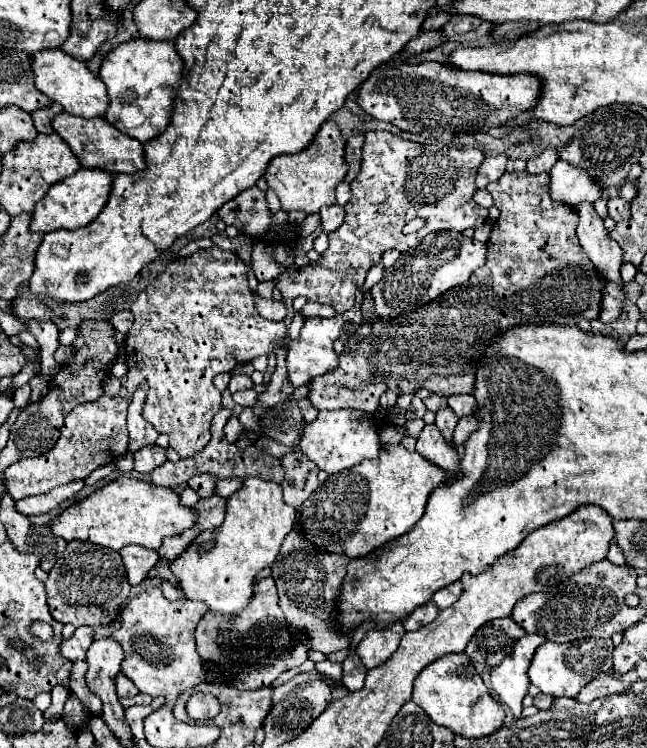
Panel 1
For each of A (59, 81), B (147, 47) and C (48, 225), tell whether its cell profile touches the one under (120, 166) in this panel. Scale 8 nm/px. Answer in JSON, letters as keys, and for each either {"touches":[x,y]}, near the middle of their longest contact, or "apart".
{"A":{"touches":[83,116]},"B":{"touches":[122,131]},"C":{"touches":[98,168]}}

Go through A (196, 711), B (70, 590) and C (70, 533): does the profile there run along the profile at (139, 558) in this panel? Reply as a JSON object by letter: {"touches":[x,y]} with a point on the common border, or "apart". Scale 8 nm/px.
{"A":"apart","B":{"touches":[125,572]},"C":{"touches":[138,545]}}

